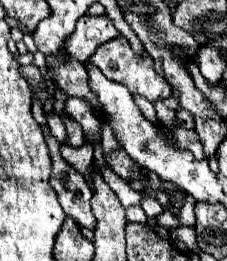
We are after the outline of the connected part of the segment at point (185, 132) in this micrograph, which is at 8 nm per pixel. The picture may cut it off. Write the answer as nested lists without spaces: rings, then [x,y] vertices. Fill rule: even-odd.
[[[179,108],[179,110],[177,110],[177,118],[179,118],[179,128],[177,128],[177,130],[167,130],[167,134],[171,134],[173,140],[175,140],[179,146],[183,146],[183,148],[187,148],[189,152],[193,152],[195,158],[199,158],[199,160],[205,158],[207,154],[203,152],[203,144],[201,144],[199,136],[195,134],[195,120],[193,120],[191,112]]]

